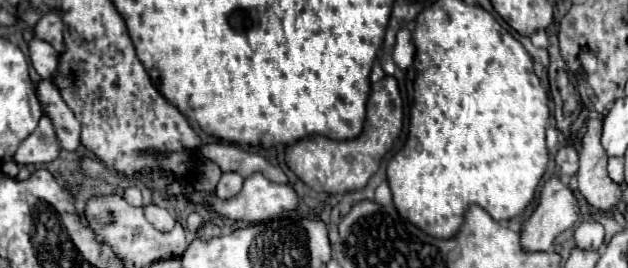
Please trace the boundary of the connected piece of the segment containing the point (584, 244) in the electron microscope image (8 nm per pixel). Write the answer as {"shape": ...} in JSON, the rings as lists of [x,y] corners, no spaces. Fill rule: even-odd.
{"shape":[[[587,220],[575,228],[575,242],[581,250],[599,250],[603,244],[603,226]]]}

